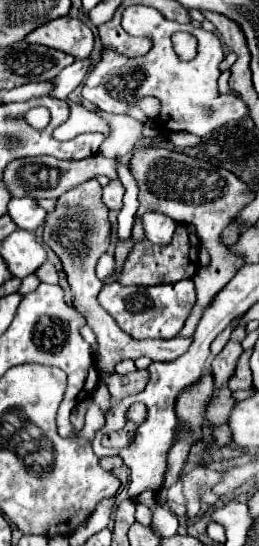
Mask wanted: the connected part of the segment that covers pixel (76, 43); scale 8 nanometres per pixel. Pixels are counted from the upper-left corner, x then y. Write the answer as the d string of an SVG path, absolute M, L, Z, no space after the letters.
M61 16L35 28L31 34L27 34L25 40L31 44L43 44L55 50L63 50L67 54L73 54L75 58L87 58L95 46L91 28L71 16Z

